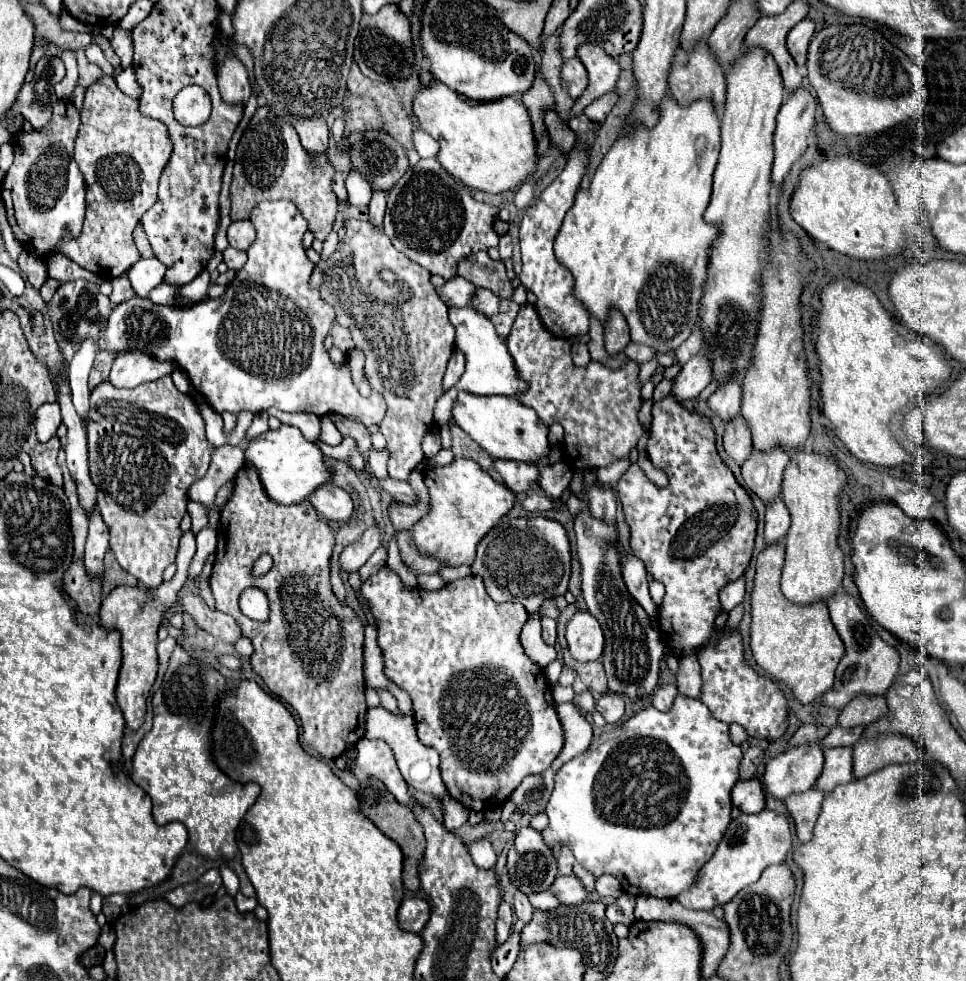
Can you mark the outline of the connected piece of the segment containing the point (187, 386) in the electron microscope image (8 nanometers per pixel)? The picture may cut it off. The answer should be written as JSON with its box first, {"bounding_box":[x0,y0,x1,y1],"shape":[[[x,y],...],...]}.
{"bounding_box":[172,369,194,394],"shape":[[[174,369],[174,371],[172,371],[172,379],[174,379],[174,385],[176,385],[178,391],[184,394],[191,394],[194,392],[188,375],[186,375],[182,369]]]}

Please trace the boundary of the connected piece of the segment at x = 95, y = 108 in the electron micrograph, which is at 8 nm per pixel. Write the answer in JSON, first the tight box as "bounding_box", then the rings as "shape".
{"bounding_box":[53,75,172,281],"shape":[[[102,75],[96,83],[92,83],[92,87],[86,89],[84,107],[80,113],[82,119],[76,137],[74,159],[80,165],[80,171],[86,181],[86,203],[88,203],[86,219],[80,231],[82,235],[73,238],[66,233],[53,254],[66,255],[72,261],[76,261],[80,267],[110,281],[114,277],[124,275],[124,271],[128,271],[132,263],[136,263],[141,258],[132,239],[132,231],[140,223],[142,215],[156,203],[158,179],[172,155],[172,141],[168,139],[168,127],[164,127],[164,123],[160,123],[158,119],[148,119],[146,115],[140,115],[138,101],[126,97],[118,89],[114,77],[108,75]]]}

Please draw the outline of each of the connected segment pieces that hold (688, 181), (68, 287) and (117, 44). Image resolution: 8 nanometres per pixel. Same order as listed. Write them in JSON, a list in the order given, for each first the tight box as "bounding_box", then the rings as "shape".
[{"bounding_box":[554,95,720,353],"shape":[[[666,95],[662,99],[662,103],[658,103],[658,113],[660,113],[660,119],[654,127],[650,127],[650,129],[648,127],[634,127],[632,133],[620,137],[610,147],[610,151],[602,159],[600,167],[596,169],[590,187],[586,191],[580,189],[576,193],[576,201],[574,201],[572,209],[566,213],[562,229],[554,241],[554,251],[556,251],[558,261],[564,263],[574,275],[574,281],[576,281],[574,295],[582,301],[582,305],[586,309],[590,309],[594,313],[594,317],[600,323],[606,321],[608,309],[614,305],[624,313],[624,317],[630,325],[632,341],[646,343],[646,345],[654,347],[656,351],[666,353],[666,351],[676,349],[682,341],[686,341],[688,335],[692,333],[694,325],[700,319],[698,309],[700,309],[700,295],[704,291],[704,279],[708,275],[708,251],[712,249],[712,243],[714,243],[714,239],[718,239],[718,233],[720,233],[716,225],[704,221],[704,211],[710,203],[710,193],[712,193],[712,173],[714,173],[714,167],[718,163],[718,151],[720,151],[720,117],[718,117],[716,107],[712,105],[712,99],[698,99],[698,101],[692,101],[688,105],[680,105],[672,95]]]},{"bounding_box":[48,279,112,361],"shape":[[[76,279],[76,281],[66,281],[58,287],[52,301],[48,303],[48,311],[50,311],[52,325],[54,325],[56,343],[64,359],[70,361],[74,353],[80,349],[84,337],[100,337],[100,333],[104,333],[108,315],[112,311],[112,303],[106,295],[100,293],[100,285],[90,283],[86,279]]]},{"bounding_box":[112,27,132,67],"shape":[[[116,27],[112,47],[122,61],[122,67],[132,65],[132,35],[130,35],[130,31],[124,31],[122,27]]]}]

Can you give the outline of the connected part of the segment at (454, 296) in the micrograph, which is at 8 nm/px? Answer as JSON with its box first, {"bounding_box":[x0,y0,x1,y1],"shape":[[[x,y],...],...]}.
{"bounding_box":[438,277,476,307],"shape":[[[456,277],[444,283],[444,287],[438,289],[438,295],[448,307],[468,307],[472,303],[472,295],[476,295],[476,285],[464,277]]]}

